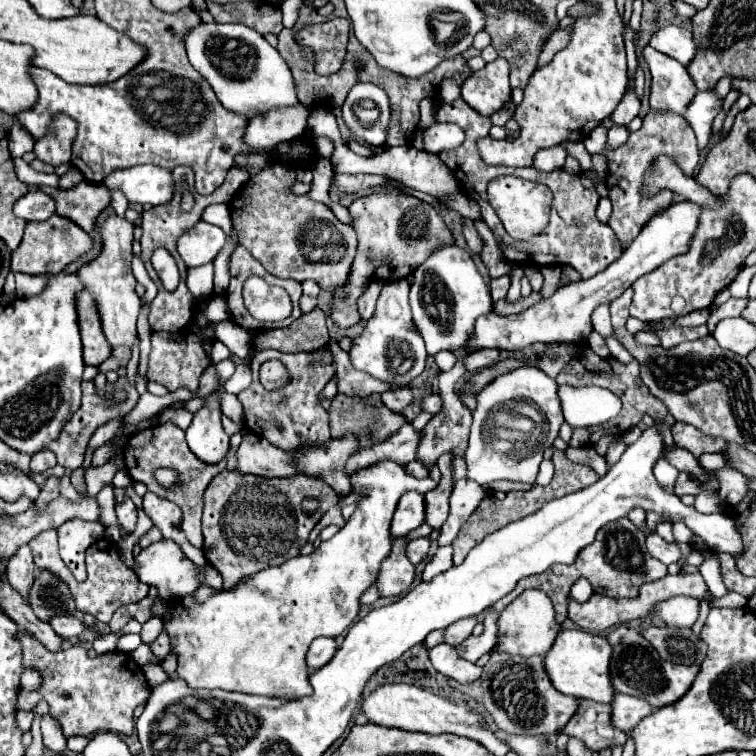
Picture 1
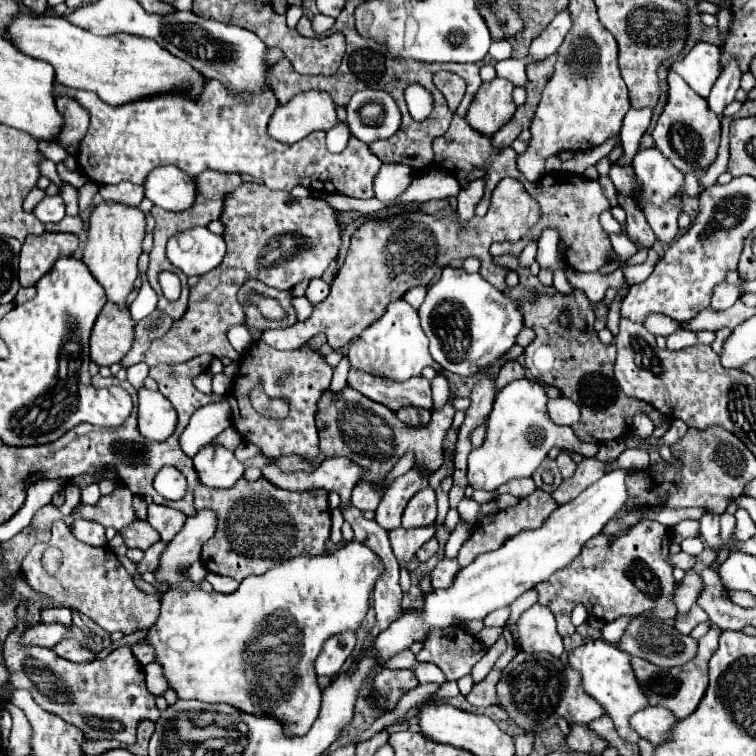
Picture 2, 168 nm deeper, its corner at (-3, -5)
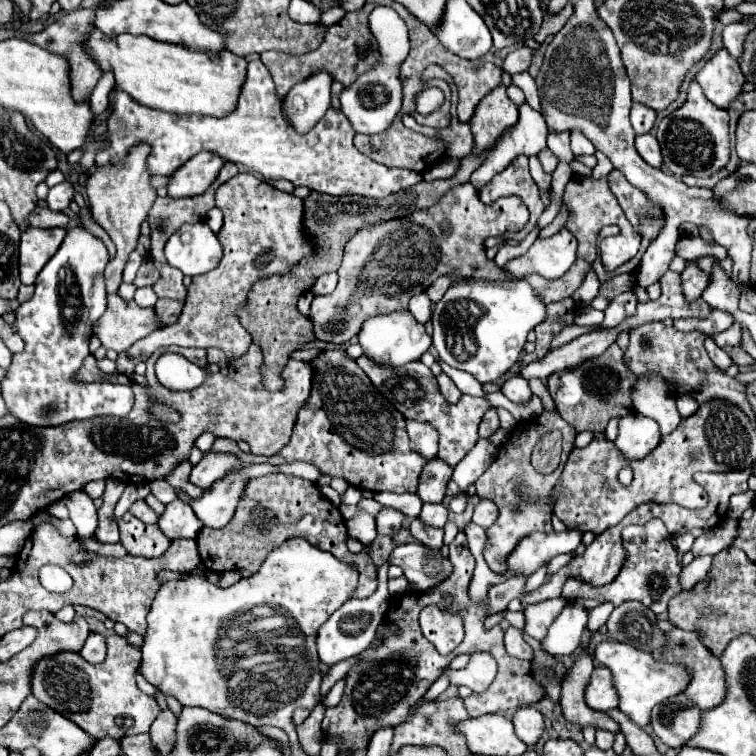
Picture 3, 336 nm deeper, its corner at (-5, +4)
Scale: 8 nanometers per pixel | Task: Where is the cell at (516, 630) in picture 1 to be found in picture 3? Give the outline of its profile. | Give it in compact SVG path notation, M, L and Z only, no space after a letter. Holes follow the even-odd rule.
M554 598L554 600L526 606L526 612L524 612L526 628L524 628L524 632L528 632L536 640L542 640L546 636L550 624L558 618L558 614L562 612L564 606L566 606L566 602L562 598Z

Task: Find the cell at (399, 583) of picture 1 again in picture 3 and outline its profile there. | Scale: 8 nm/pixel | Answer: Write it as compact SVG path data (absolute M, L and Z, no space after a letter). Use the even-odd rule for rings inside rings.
M424 504L420 512L420 520L432 526L444 526L448 520L448 508L444 504Z

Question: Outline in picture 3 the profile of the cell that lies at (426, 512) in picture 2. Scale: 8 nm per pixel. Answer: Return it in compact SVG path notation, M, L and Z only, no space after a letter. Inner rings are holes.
M432 458L420 474L418 496L422 498L422 502L432 502L432 504L442 502L446 484L450 482L452 472L454 472L454 468L450 464L444 464L444 460L440 460L440 458Z

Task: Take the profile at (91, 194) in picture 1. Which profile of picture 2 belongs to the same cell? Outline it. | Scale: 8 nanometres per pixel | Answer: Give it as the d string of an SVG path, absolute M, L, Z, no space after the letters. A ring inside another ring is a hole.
M80 215L64 217L58 223L48 223L46 225L46 231L60 231L60 233L74 233L74 235L80 235L82 229L84 229L84 221L82 221Z

